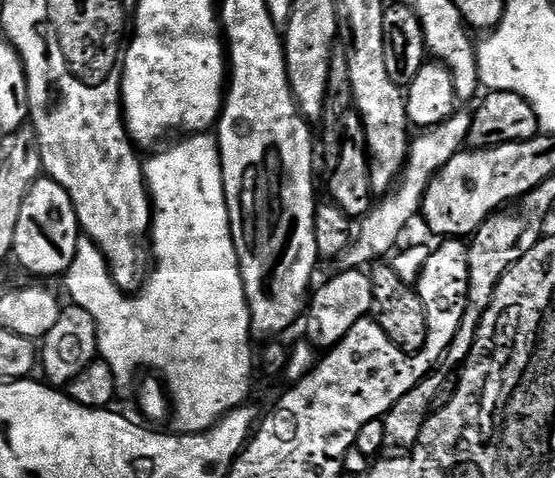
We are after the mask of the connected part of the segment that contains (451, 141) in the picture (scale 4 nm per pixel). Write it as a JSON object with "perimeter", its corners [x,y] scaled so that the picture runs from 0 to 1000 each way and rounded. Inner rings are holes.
{"perimeter":[[[820,234],[796,259],[762,272],[746,287],[739,301],[732,345],[712,393],[699,400],[670,431],[645,467],[636,504],[625,525],[618,527],[613,550],[622,565],[654,561],[672,552],[677,540],[712,523],[717,490],[741,454],[759,444],[760,416],[778,372],[813,328],[834,314],[849,274],[850,241]]]}

